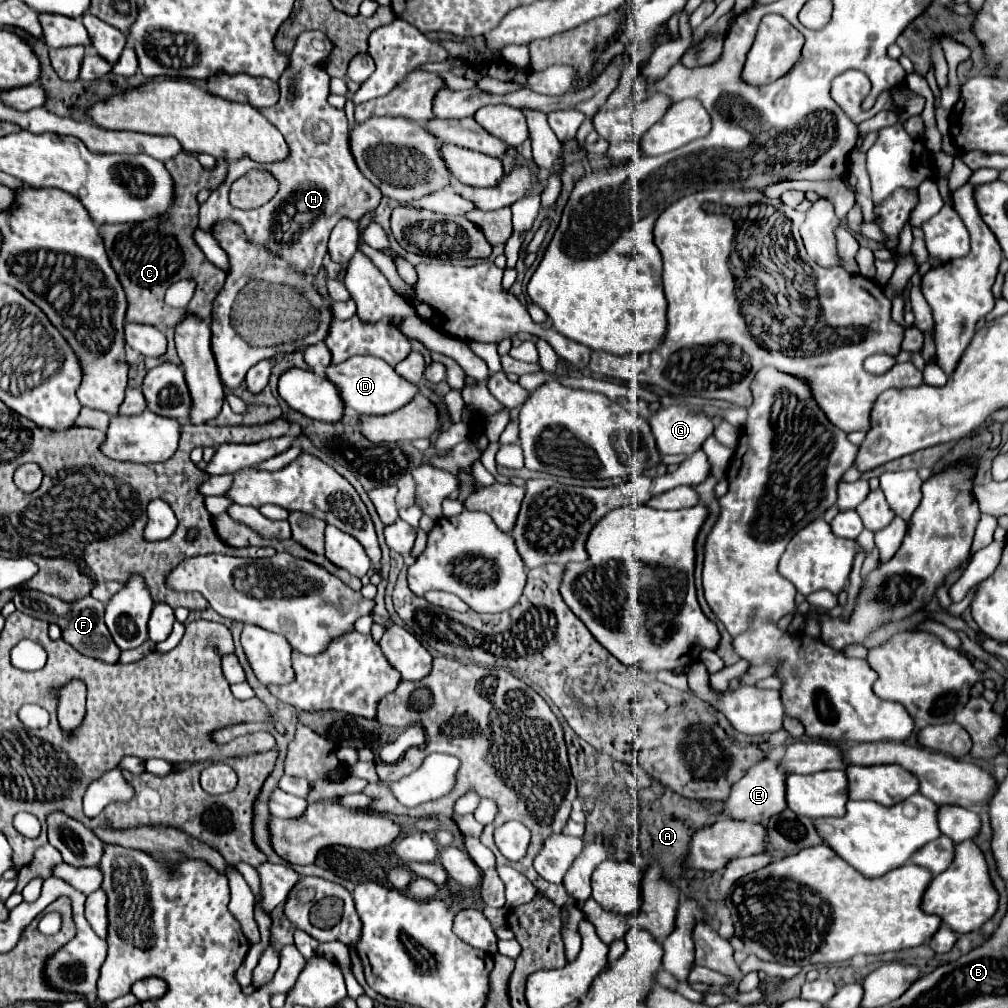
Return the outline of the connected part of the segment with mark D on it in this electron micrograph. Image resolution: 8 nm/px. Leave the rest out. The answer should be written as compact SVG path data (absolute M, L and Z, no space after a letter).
M352 357L344 363L330 365L324 371L326 379L338 389L338 395L346 409L356 411L358 415L386 415L402 405L406 405L416 393L418 387L400 379L396 371L378 357Z

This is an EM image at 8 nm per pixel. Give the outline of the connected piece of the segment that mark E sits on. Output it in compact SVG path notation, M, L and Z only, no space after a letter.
M764 759L758 761L754 767L750 767L746 771L746 775L736 781L730 789L728 799L724 801L724 811L730 819L734 821L754 821L754 823L764 823L766 819L770 819L772 815L780 813L786 807L786 793L784 793L784 785L786 783L786 775L778 769L776 761Z

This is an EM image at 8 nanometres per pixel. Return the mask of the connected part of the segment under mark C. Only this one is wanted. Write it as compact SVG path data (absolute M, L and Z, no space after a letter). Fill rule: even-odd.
M180 151L174 159L168 159L164 163L168 167L168 173L174 181L174 203L172 207L162 215L154 217L142 223L124 223L124 225L102 225L100 237L104 241L108 261L112 269L116 271L120 285L126 293L128 311L126 321L130 323L146 323L154 327L174 327L184 315L180 315L178 309L172 309L164 303L166 289L184 279L194 277L198 283L194 299L192 299L192 313L200 319L208 319L212 313L212 303L224 285L226 273L220 271L216 265L212 265L200 247L196 247L192 239L192 231L198 225L198 203L196 193L200 189L218 189L220 183L224 183L228 163L224 159L216 161L214 169L204 169L196 155ZM188 235L190 235L190 249L188 249Z

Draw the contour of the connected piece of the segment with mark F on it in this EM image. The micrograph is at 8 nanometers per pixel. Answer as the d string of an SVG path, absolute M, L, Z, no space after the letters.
M18 589L16 595L14 595L14 605L18 611L26 613L26 615L32 615L36 619L44 619L48 623L56 623L60 629L62 629L62 639L66 643L70 643L76 651L80 651L82 655L86 657L94 657L94 659L100 659L104 663L116 663L118 657L120 657L120 649L116 647L116 643L112 641L110 637L110 631L108 627L104 625L104 603L92 599L90 595L80 599L80 601L74 601L74 603L66 603L66 601L60 601L56 597L50 597L50 595L44 595L40 591L32 591L32 589Z

